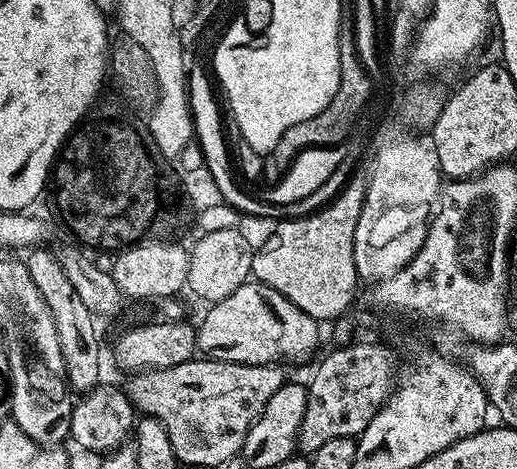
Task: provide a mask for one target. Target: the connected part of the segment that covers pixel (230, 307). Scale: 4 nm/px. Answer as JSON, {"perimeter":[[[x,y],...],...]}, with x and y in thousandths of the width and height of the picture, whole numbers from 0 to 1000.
{"perimeter":[[[491,595],[466,606],[451,627],[414,646],[402,661],[406,665],[391,678],[389,691],[379,693],[381,746],[391,761],[408,768],[437,768],[449,776],[542,778],[551,772],[544,768],[582,768],[602,757],[621,725],[615,682],[602,678],[602,670],[586,670],[586,661],[540,627],[540,618],[524,618],[524,610]]]}

